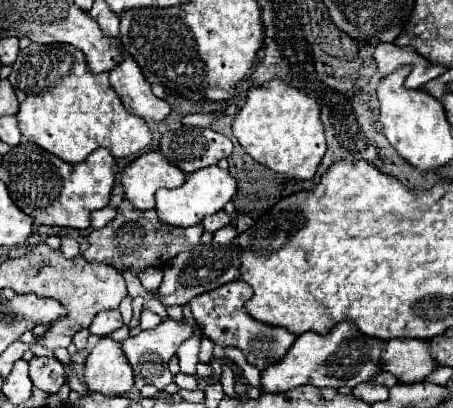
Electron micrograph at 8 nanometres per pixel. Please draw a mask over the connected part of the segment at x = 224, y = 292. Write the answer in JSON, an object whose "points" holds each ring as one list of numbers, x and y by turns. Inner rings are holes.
{"points":[[240,280,240,282,230,282,226,286,220,286,212,292,200,294,198,298,192,298,188,302,188,306,190,306,194,318,202,324,204,336,208,336,214,344,220,344,224,348,226,346,240,348,246,356,246,362,250,362,258,370,264,370,266,366,280,362,298,336,286,332,286,328,280,328,280,326,276,328,276,326,264,326,262,322,254,322,250,318,250,314,246,314,246,310,244,310,246,300,250,300,250,298,252,298,250,284]]}

